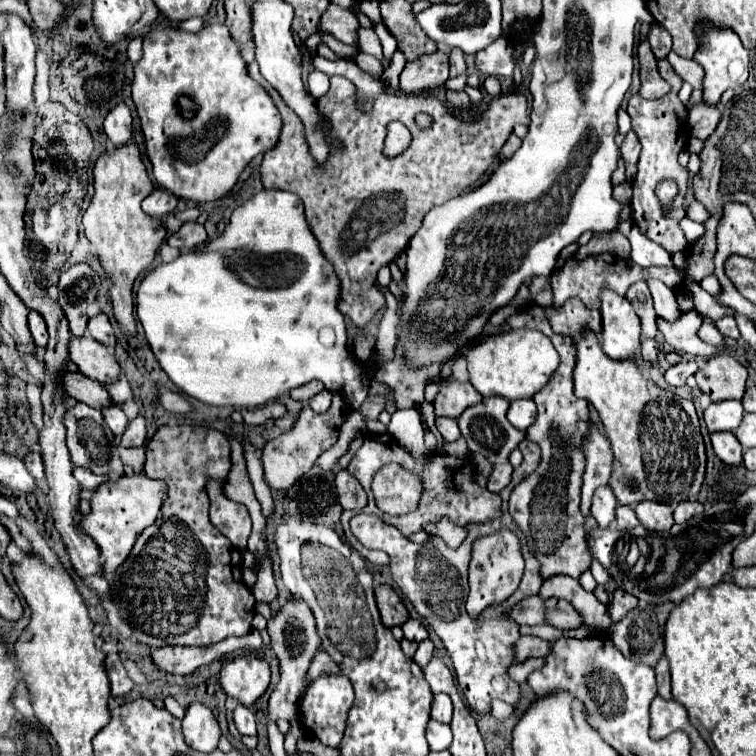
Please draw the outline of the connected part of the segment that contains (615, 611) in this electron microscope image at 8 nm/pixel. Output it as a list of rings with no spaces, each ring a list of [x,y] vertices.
[[[616,589],[612,595],[612,603],[610,603],[610,617],[612,621],[620,621],[620,617],[624,617],[628,611],[632,611],[636,607],[638,599],[632,597],[630,593],[624,593],[622,589]]]

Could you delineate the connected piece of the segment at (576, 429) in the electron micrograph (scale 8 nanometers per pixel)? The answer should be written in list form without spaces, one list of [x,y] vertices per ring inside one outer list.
[[[540,305],[518,311],[514,317],[508,319],[508,325],[512,329],[530,327],[544,333],[552,341],[552,345],[556,347],[562,359],[560,367],[550,377],[550,381],[532,397],[538,407],[538,417],[534,425],[526,429],[526,439],[538,443],[538,447],[542,449],[540,469],[536,469],[536,473],[532,473],[528,481],[522,481],[520,485],[514,487],[508,501],[508,509],[518,529],[526,535],[530,551],[540,563],[542,581],[554,575],[570,575],[578,579],[590,567],[592,557],[588,557],[588,547],[584,545],[584,533],[586,533],[584,517],[580,515],[578,509],[580,477],[584,471],[584,455],[580,453],[578,443],[588,431],[590,415],[588,415],[588,401],[578,399],[574,395],[572,371],[576,367],[576,347],[572,339],[552,331],[550,323],[546,321],[546,309]]]

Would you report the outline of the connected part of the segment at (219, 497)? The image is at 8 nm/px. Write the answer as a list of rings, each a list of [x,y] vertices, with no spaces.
[[[216,479],[208,481],[208,497],[210,497],[210,521],[212,525],[230,539],[230,543],[238,549],[246,549],[246,539],[252,531],[252,519],[246,505],[236,503],[224,493],[226,483]]]

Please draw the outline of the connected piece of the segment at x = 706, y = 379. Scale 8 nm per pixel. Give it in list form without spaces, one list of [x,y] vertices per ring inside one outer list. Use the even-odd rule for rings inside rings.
[[[728,351],[716,353],[712,359],[708,359],[706,367],[696,373],[698,387],[712,401],[742,399],[746,377],[746,367],[736,361]]]

